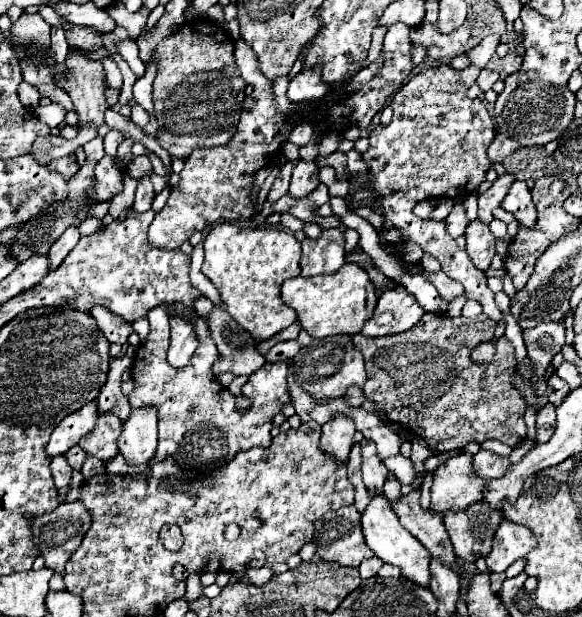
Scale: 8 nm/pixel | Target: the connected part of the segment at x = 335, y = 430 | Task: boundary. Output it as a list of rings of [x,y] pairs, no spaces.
[[[337,414],[333,420],[323,424],[319,448],[333,456],[337,462],[347,462],[353,446],[353,434],[355,434],[353,420],[345,418],[343,414]]]

